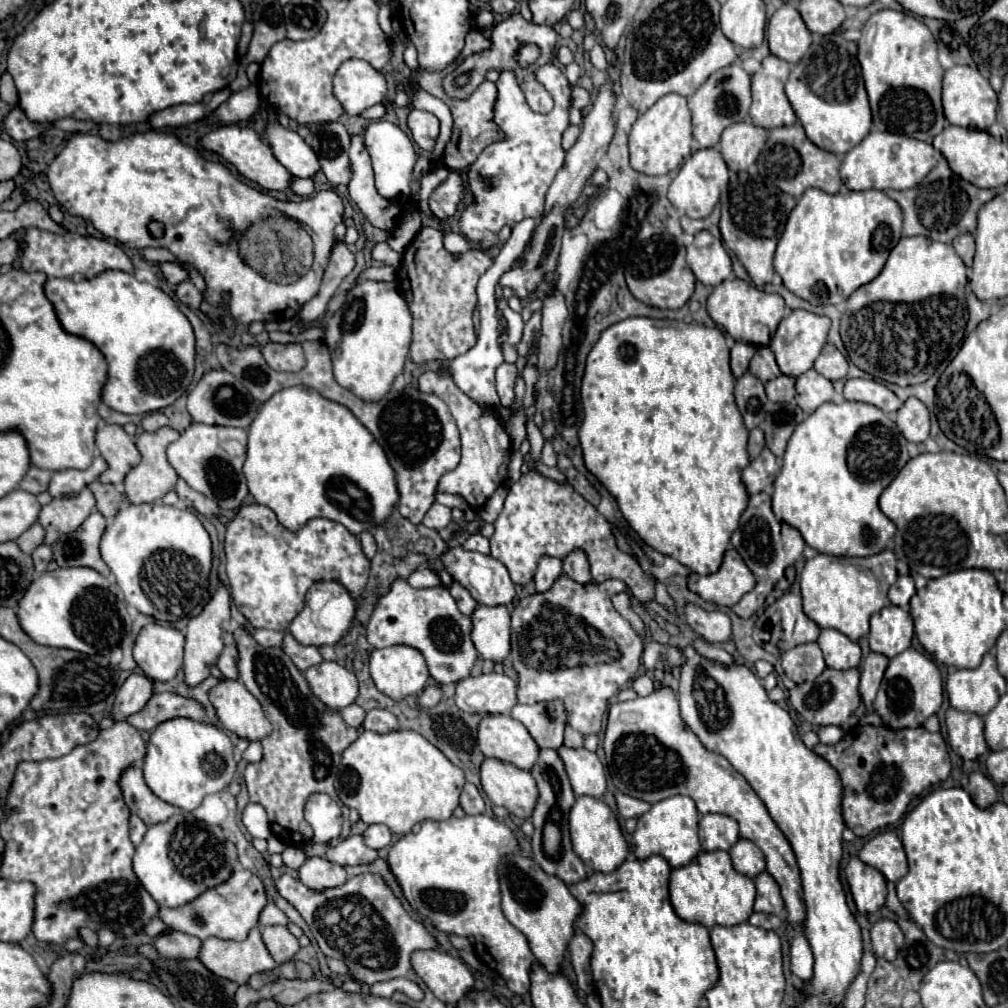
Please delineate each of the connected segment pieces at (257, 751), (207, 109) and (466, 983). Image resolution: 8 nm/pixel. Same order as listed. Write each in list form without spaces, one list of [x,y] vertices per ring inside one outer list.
[[[251,741],[249,747],[247,747],[245,753],[243,753],[243,759],[245,759],[247,763],[261,761],[261,743],[259,743],[259,741]]]
[[[221,89],[213,95],[213,99],[209,103],[193,103],[193,105],[173,105],[169,109],[163,109],[159,113],[155,113],[149,123],[155,129],[161,127],[181,127],[181,125],[189,125],[195,121],[201,121],[205,117],[209,117],[227,97],[231,95],[229,89]]]
[[[415,951],[411,955],[413,969],[433,991],[433,995],[449,1005],[457,1005],[475,987],[475,977],[469,967],[439,951]]]

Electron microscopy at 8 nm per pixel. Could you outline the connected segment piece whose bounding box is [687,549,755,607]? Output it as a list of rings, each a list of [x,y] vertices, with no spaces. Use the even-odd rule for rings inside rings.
[[[727,549],[717,573],[703,577],[689,573],[687,587],[705,601],[721,607],[733,607],[745,593],[755,587],[755,575],[747,569],[735,549]]]

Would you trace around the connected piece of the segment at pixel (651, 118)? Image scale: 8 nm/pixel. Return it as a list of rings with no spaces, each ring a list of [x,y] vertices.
[[[677,93],[665,95],[649,111],[637,117],[629,133],[631,167],[647,175],[665,175],[679,167],[691,155],[691,145],[691,113],[687,107],[687,99]]]

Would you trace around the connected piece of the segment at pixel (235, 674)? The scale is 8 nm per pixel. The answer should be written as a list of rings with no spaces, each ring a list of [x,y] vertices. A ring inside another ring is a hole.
[[[225,645],[219,661],[217,661],[219,671],[225,675],[225,679],[239,679],[239,671],[237,671],[237,647]]]

